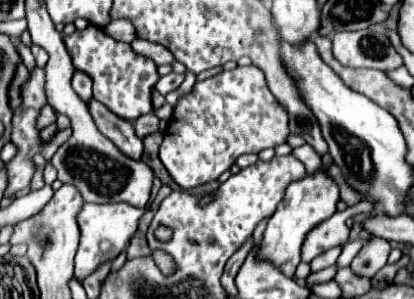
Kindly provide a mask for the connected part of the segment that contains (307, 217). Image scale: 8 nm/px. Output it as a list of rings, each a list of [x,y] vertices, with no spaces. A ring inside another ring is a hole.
[[[316,170],[312,174],[306,174],[300,180],[294,180],[278,204],[276,212],[268,218],[268,226],[264,232],[264,242],[262,242],[262,258],[270,258],[288,278],[294,278],[296,266],[300,264],[300,246],[304,242],[304,236],[322,220],[330,218],[336,212],[336,204],[340,200],[340,188],[338,184],[330,178],[326,170]]]

